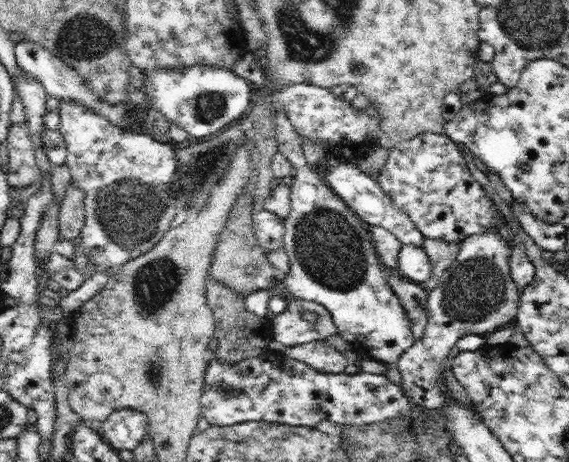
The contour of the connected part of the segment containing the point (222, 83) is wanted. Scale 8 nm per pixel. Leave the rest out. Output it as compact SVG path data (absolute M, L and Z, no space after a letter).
M195 66L154 70L145 73L145 84L141 88L147 95L150 108L159 111L167 123L181 126L193 137L207 137L221 131L241 116L252 103L250 81L236 75L234 71L221 67Z

